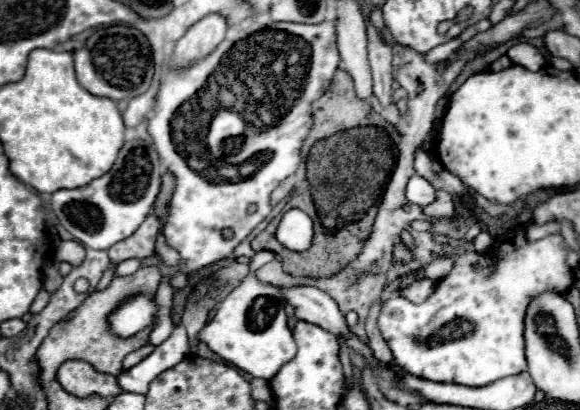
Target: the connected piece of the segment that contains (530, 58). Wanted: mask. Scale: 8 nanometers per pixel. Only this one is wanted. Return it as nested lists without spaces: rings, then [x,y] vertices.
[[[519,42],[519,44],[511,46],[507,50],[507,56],[511,58],[513,64],[519,64],[531,72],[539,72],[547,64],[547,60],[537,52],[537,48],[527,42]]]

